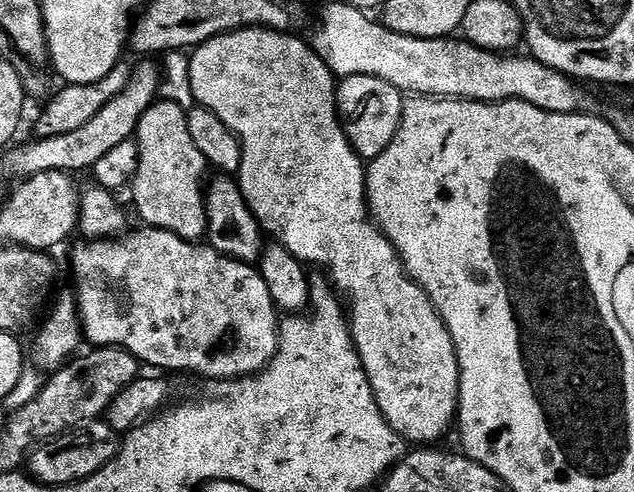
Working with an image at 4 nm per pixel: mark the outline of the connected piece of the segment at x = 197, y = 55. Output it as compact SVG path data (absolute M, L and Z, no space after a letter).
M245 25L220 35L213 35L211 39L200 44L191 52L192 64L188 67L188 83L192 86L193 97L196 98L193 100L199 106L213 111L240 140L240 169L238 172L240 191L244 194L244 199L256 220L259 221L261 228L267 234L269 231L273 235L271 238L277 244L284 246L294 258L299 259L304 265L317 263L318 266L325 267L328 270L329 277L327 276L327 278L330 280L331 286L346 300L346 307L350 312L352 340L356 343L356 352L360 354L364 371L368 374L372 391L376 395L376 404L384 420L409 444L435 444L432 442L447 433L452 418L458 415L458 388L462 367L456 361L456 347L448 337L448 328L445 327L443 319L436 312L432 298L409 277L400 261L400 254L396 252L395 245L386 238L384 232L370 218L370 208L366 198L366 163L348 142L348 137L340 122L336 110L337 80L329 67L316 56L315 50L309 44L307 47L302 40L295 39L294 36L288 34L292 33L263 25Z

